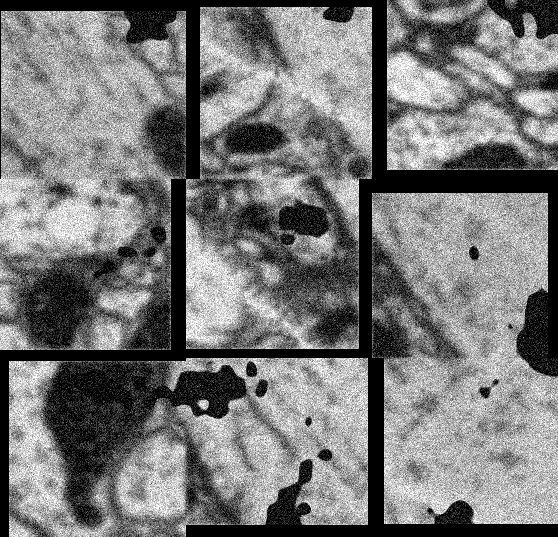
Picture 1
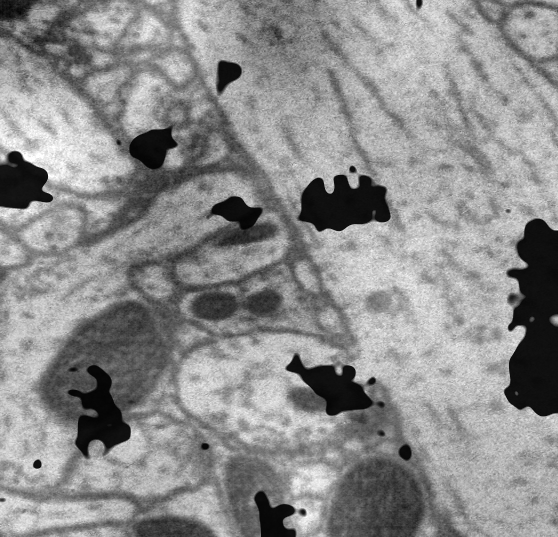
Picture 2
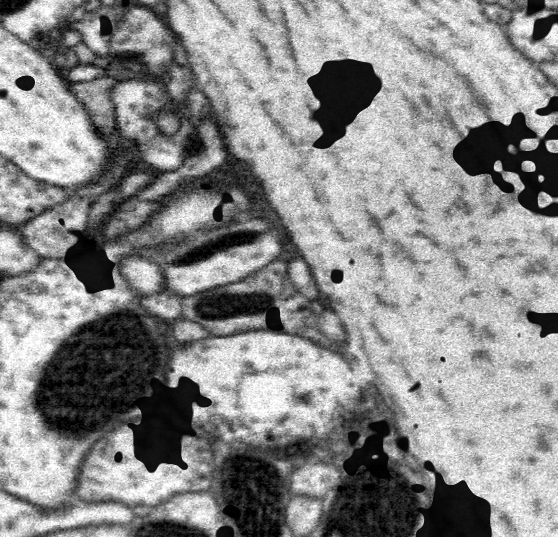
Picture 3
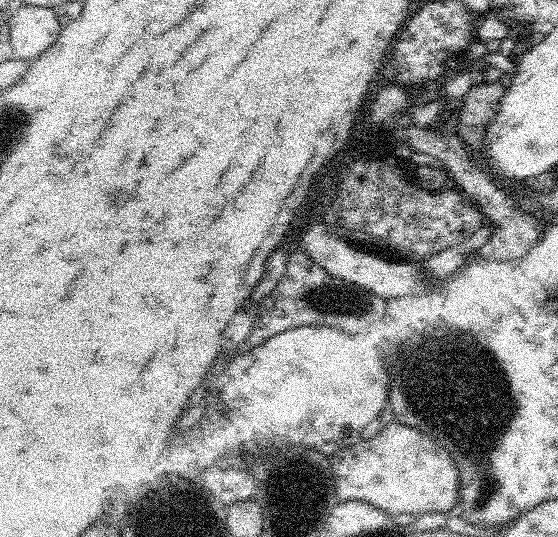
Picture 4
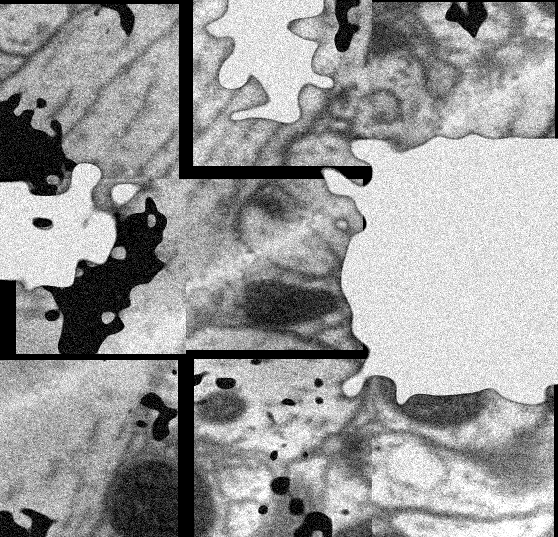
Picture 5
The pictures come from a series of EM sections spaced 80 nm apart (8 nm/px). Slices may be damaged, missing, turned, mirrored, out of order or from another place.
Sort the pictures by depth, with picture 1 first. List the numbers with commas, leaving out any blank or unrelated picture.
1, 4, 3, 2, 5

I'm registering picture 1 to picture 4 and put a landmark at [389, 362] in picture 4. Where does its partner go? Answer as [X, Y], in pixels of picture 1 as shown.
[174, 368]

